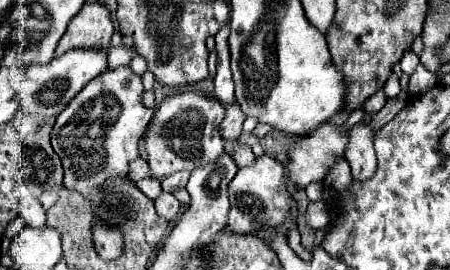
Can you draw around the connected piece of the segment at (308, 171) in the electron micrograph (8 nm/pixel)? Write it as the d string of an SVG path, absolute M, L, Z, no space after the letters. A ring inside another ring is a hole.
M321 124L309 136L293 138L287 156L287 176L299 188L311 182L321 182L333 162L343 156L347 132L341 126Z

